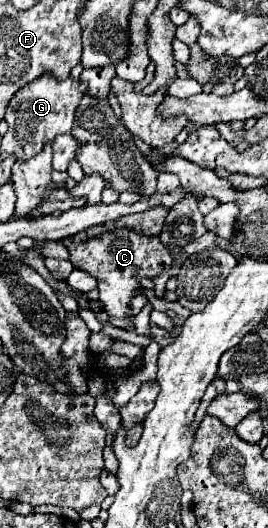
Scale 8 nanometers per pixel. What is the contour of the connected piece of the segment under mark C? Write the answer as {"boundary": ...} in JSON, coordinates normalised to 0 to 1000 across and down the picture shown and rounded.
{"boundary":[[[481,432],[414,436],[317,458],[272,458],[272,451],[243,451],[235,462],[257,473],[265,500],[362,527],[377,553],[369,568],[414,602],[489,602],[481,572],[504,561],[504,549],[526,542],[526,527],[571,527],[638,508],[638,481],[586,447],[534,447]]]}

